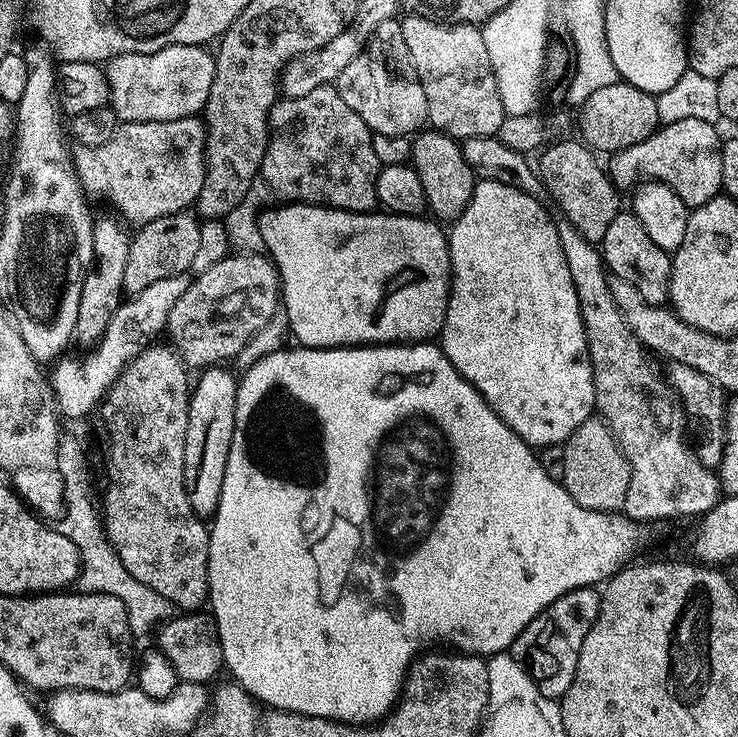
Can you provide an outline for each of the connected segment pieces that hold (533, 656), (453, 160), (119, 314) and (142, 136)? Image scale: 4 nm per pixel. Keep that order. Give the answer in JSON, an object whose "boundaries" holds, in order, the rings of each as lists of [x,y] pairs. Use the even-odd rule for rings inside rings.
{"boundaries":[[[[595,587],[575,588],[560,596],[546,610],[542,610],[525,628],[511,646],[510,654],[524,665],[528,677],[538,686],[546,698],[559,701],[574,682],[574,670],[578,670],[578,654],[594,618],[598,618],[600,592]]],[[[421,131],[410,144],[410,167],[418,174],[418,182],[422,182],[422,190],[426,192],[427,211],[437,221],[455,222],[466,210],[478,183],[478,177],[466,162],[463,147],[445,132]]],[[[184,273],[174,278],[162,278],[145,290],[135,293],[131,298],[121,301],[113,318],[106,326],[106,331],[97,340],[94,351],[87,354],[84,360],[72,358],[69,354],[61,355],[54,363],[54,370],[49,373],[49,387],[57,411],[65,418],[76,420],[92,413],[104,399],[110,385],[120,376],[126,364],[134,359],[144,347],[151,345],[165,331],[168,316],[174,304],[182,298],[191,284],[191,277]]],[[[196,116],[166,122],[124,122],[106,145],[81,147],[79,152],[74,163],[85,193],[109,196],[129,225],[149,224],[154,218],[191,209],[200,197],[206,167],[206,125]]]]}

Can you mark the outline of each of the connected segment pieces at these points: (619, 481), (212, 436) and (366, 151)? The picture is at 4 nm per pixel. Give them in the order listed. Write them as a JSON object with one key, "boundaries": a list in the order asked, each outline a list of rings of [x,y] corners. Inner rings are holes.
{"boundaries":[[[[599,418],[582,422],[574,434],[565,440],[564,457],[566,474],[562,481],[564,489],[588,512],[616,514],[626,502],[626,490],[630,490],[630,462],[624,456],[620,443],[612,436],[607,424]]],[[[227,367],[203,369],[195,377],[188,398],[186,442],[184,443],[184,485],[186,498],[197,516],[213,515],[222,498],[222,478],[226,478],[226,462],[230,458],[230,442],[234,442],[234,410],[238,398],[238,380],[227,372]]],[[[335,86],[310,90],[310,94],[306,94],[302,98],[280,98],[280,101],[273,106],[272,114],[269,117],[267,116],[266,122],[270,127],[270,135],[268,137],[268,152],[264,155],[264,161],[260,167],[260,176],[281,196],[281,201],[297,204],[318,204],[325,208],[337,208],[343,212],[370,212],[377,207],[376,175],[379,174],[382,166],[374,154],[372,146],[374,134],[366,126],[366,122],[362,122],[362,118],[358,118],[358,114],[354,114],[354,110],[350,110],[350,106],[346,106],[346,102],[342,102],[340,91]]]]}

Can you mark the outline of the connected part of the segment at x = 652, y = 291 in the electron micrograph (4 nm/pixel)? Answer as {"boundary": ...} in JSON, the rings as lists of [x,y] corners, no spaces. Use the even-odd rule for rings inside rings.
{"boundary":[[[631,210],[617,212],[614,222],[606,229],[606,234],[598,242],[607,271],[612,276],[622,278],[622,282],[630,282],[638,294],[646,298],[646,302],[661,306],[669,303],[670,274],[672,273],[672,258],[663,252],[659,246],[646,234],[646,226],[638,222],[636,213]]]}

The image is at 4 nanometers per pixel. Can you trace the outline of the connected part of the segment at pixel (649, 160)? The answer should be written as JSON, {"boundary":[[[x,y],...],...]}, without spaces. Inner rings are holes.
{"boundary":[[[683,118],[659,128],[646,142],[638,142],[621,152],[611,153],[607,161],[608,179],[617,189],[635,189],[642,178],[665,184],[682,200],[688,209],[710,202],[722,192],[722,135],[719,127],[697,118]],[[640,176],[646,176],[640,178]]]}

